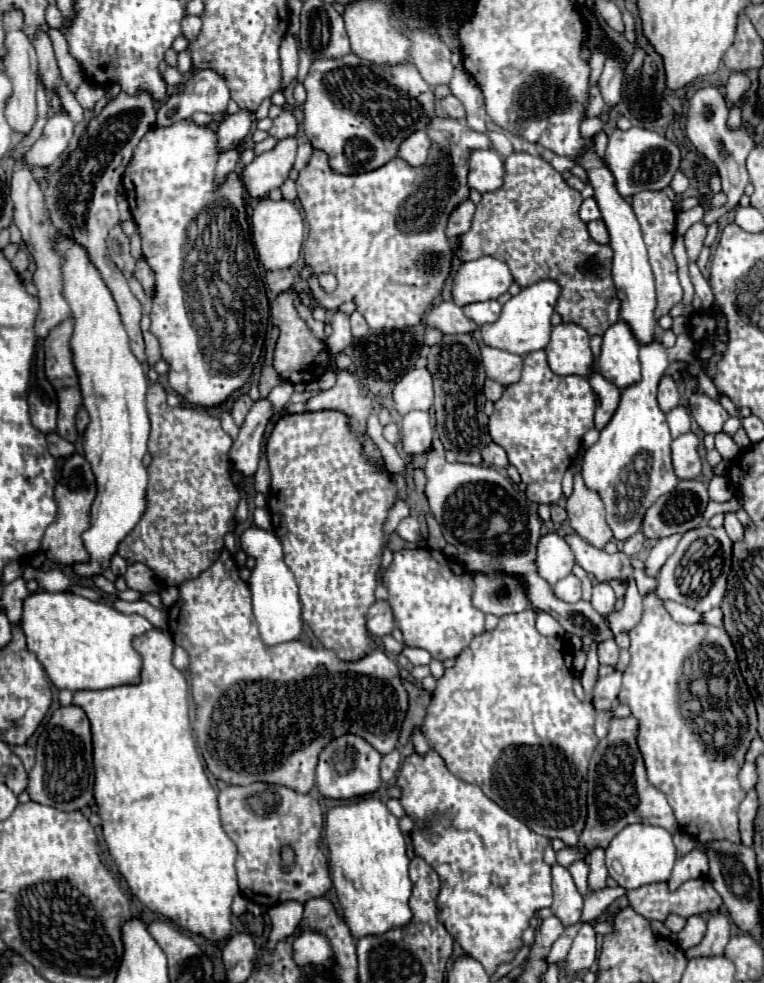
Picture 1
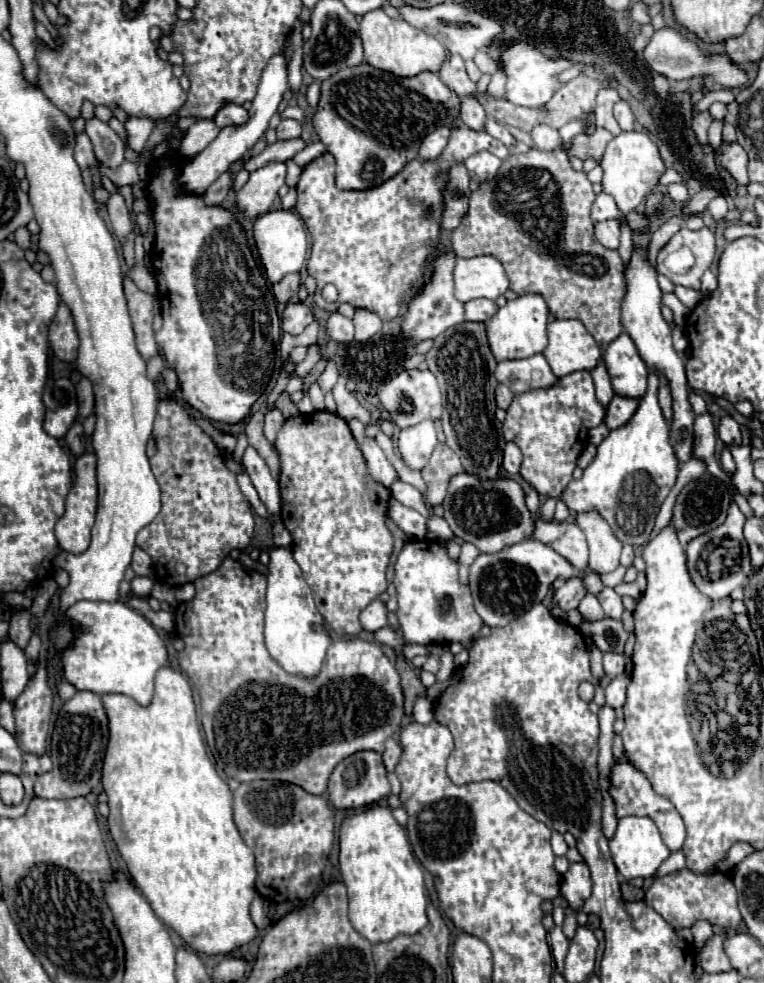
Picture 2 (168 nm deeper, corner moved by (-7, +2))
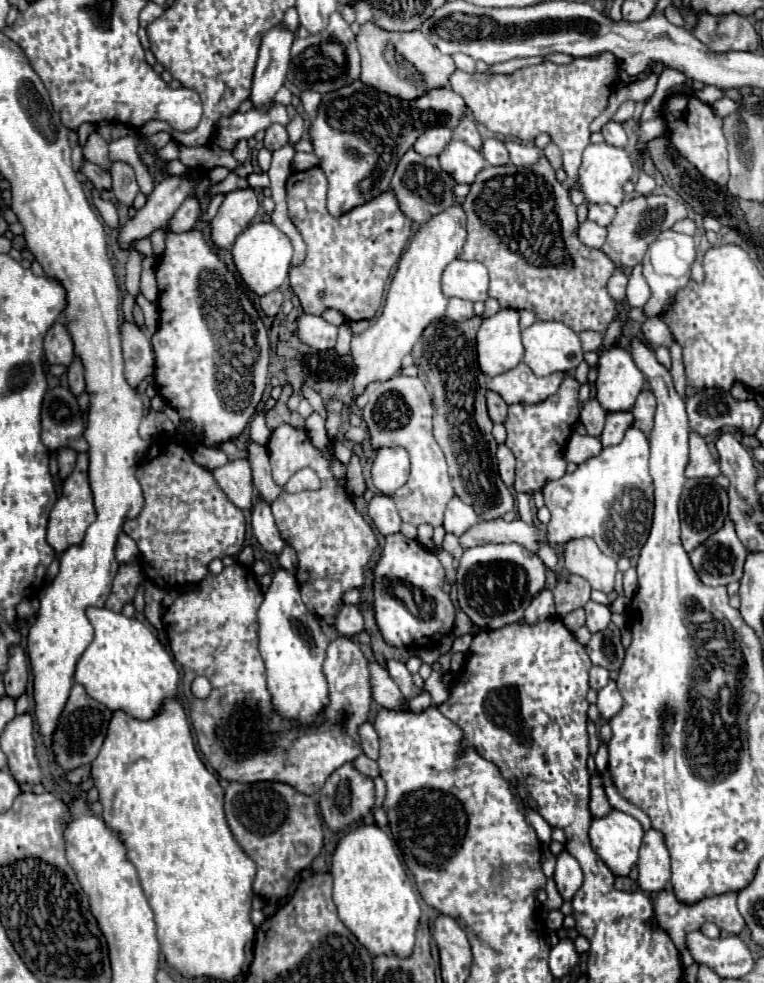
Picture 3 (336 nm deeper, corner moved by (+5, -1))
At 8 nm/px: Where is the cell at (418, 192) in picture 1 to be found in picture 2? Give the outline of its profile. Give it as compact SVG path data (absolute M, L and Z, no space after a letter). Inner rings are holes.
M468 127L452 129L444 155L436 161L412 161L396 179L368 189L368 191L340 191L334 180L335 159L330 153L320 155L300 177L296 211L304 219L310 237L312 253L308 259L308 275L316 279L314 301L320 309L336 311L342 303L376 313L382 321L390 321L400 313L402 299L420 287L418 275L390 275L392 265L410 253L420 243L438 243L442 219L442 187L448 179L448 167L462 163L468 155L482 149L502 149L502 159L510 155L508 147L488 135L486 131L472 131ZM324 285L336 285L340 297L336 303L322 299Z

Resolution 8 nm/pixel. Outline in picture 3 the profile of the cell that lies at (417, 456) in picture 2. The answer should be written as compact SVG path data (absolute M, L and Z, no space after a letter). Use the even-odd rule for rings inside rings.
M402 446L380 448L376 460L372 464L372 480L374 486L382 494L394 494L408 478L410 458Z

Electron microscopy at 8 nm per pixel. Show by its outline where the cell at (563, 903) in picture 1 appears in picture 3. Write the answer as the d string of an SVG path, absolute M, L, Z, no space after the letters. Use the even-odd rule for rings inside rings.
M566 850L558 856L556 872L554 872L554 882L556 882L556 888L558 888L560 896L566 902L570 902L572 896L576 894L576 890L582 886L582 870L580 870L580 864Z

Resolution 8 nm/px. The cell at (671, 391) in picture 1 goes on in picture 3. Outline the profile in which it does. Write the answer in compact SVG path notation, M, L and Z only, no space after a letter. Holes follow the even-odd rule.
M642 390L638 394L638 400L636 400L632 412L634 412L636 426L642 432L646 432L646 434L650 434L650 430L654 426L654 410L656 410L656 398L654 398L654 394L650 390Z

